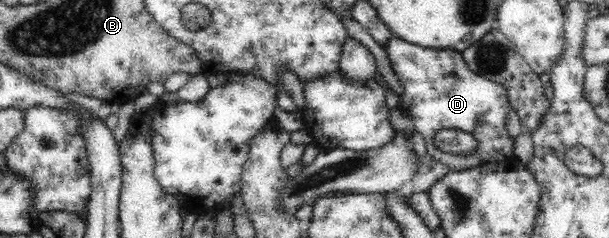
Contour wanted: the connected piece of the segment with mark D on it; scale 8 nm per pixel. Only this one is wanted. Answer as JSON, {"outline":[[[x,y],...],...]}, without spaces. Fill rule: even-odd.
{"outline":[[[394,36],[384,44],[384,48],[391,60],[392,70],[402,86],[401,107],[412,119],[415,130],[424,137],[427,152],[435,161],[447,164],[450,171],[457,171],[466,170],[484,161],[503,162],[514,155],[515,140],[506,130],[506,115],[510,108],[510,101],[506,87],[502,83],[494,82],[470,70],[458,50],[435,50],[434,47],[423,47]],[[443,129],[460,130],[474,136],[478,141],[476,151],[469,156],[441,151],[434,145],[434,136]]]}

